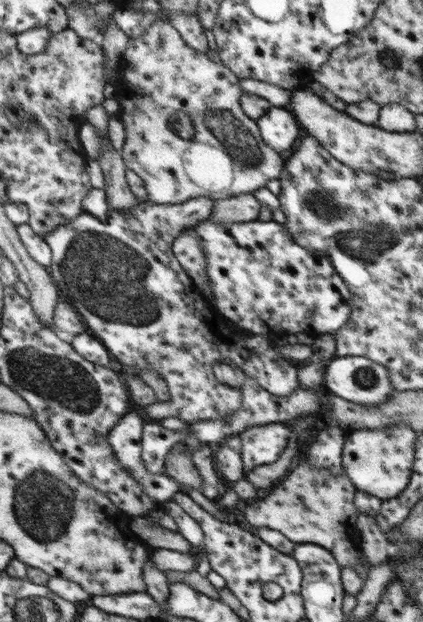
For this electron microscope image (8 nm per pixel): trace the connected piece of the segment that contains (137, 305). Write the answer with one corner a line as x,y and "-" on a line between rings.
211,197
191,198
176,205
153,204
143,200
133,208
133,212
117,212
111,208
105,217
81,213
73,221
59,225
55,232
43,236
52,252
52,265
48,268
56,286
77,312
85,328
92,330
96,338
102,340
107,350
125,366
135,370
155,370
168,385
170,400
156,402
146,408
151,419
167,417
180,418
185,422
217,420
231,416
243,406
243,395
239,388
231,388
217,380
213,373
213,361
203,364
203,356
223,356
247,376
255,379
262,388
277,397
291,397
299,384
299,365
283,358
265,335
255,335
235,326
223,324
221,314
207,325
203,306
208,305
199,287
181,267
172,251
172,244
187,228
209,218
213,212
214,199

